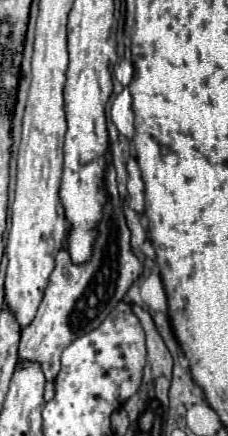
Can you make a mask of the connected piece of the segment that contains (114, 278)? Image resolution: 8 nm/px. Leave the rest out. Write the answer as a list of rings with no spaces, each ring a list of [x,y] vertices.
[[[107,196],[103,206],[103,218],[97,224],[97,238],[93,242],[93,254],[87,262],[75,264],[69,258],[67,238],[63,248],[55,258],[53,274],[49,276],[49,284],[45,288],[43,300],[37,308],[33,322],[23,330],[21,344],[19,344],[19,358],[21,360],[35,360],[41,364],[47,382],[53,382],[59,374],[59,358],[65,346],[75,338],[95,330],[107,314],[121,302],[133,280],[141,274],[143,266],[137,256],[131,252],[129,246],[131,230],[127,226],[123,214],[123,198],[119,196],[119,206],[115,206],[113,198]]]

